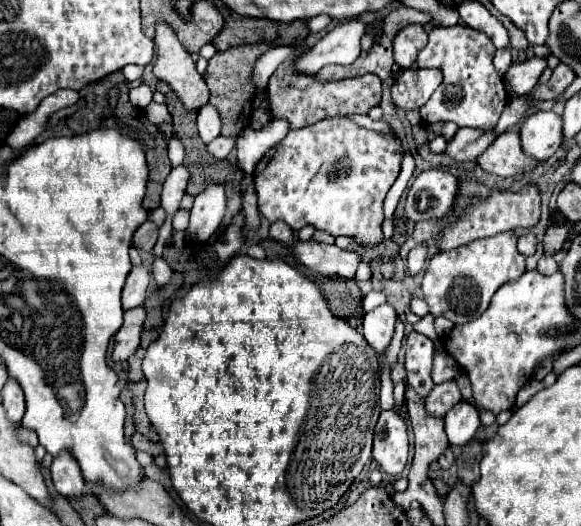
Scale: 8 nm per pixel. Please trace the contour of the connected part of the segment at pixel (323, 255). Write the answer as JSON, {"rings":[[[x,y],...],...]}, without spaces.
{"rings":[[[313,241],[295,243],[293,253],[311,271],[319,271],[323,275],[335,275],[343,279],[353,279],[361,263],[361,255],[357,251],[339,249],[337,245],[323,245]]]}

